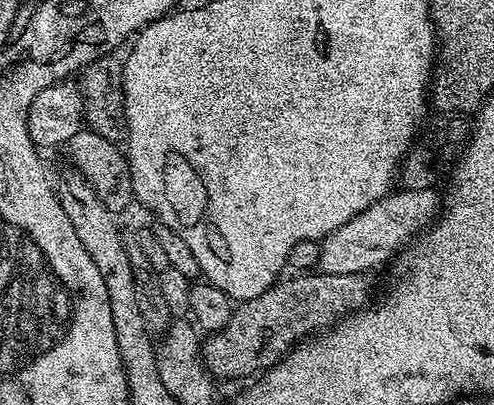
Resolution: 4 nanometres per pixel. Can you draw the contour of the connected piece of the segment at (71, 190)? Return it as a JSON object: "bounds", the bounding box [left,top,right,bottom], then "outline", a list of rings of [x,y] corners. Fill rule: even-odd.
{"bounds":[57,170,145,338],"outline":[[[70,170],[57,180],[57,195],[65,214],[69,214],[69,222],[73,222],[73,230],[77,230],[77,238],[81,238],[81,246],[89,250],[91,260],[97,262],[97,270],[101,270],[101,278],[105,278],[105,290],[109,290],[109,310],[113,310],[113,326],[115,334],[120,338],[144,335],[145,329],[139,319],[134,276],[136,265],[131,264],[131,256],[123,245],[123,236],[115,225],[116,217],[97,198],[95,189],[78,170]]]}

